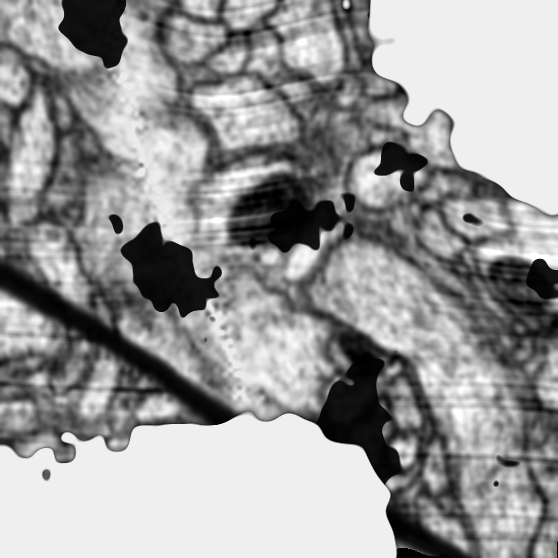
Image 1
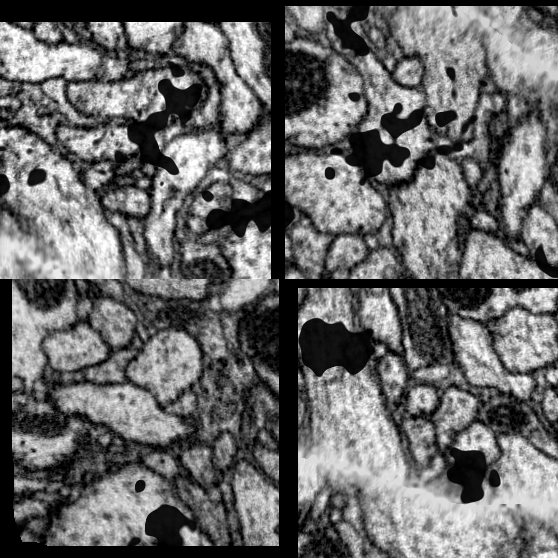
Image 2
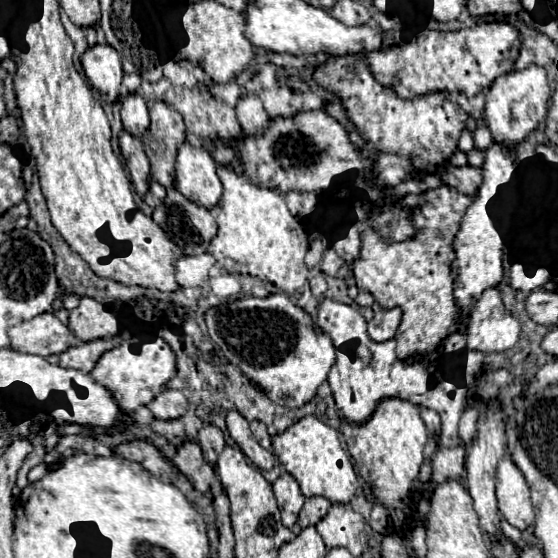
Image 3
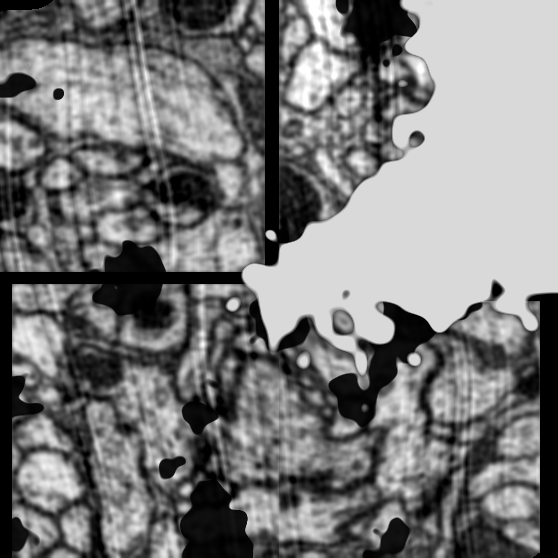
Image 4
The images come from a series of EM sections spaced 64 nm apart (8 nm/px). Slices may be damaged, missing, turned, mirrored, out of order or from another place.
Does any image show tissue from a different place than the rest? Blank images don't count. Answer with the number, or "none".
none

